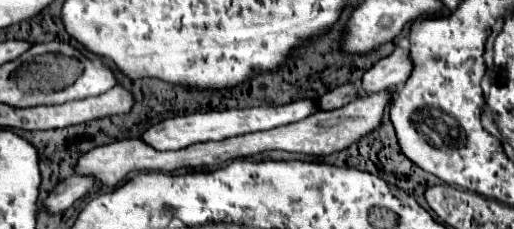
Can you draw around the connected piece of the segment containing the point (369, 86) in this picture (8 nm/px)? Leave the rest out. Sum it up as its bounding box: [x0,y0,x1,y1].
[362,47,414,93]

